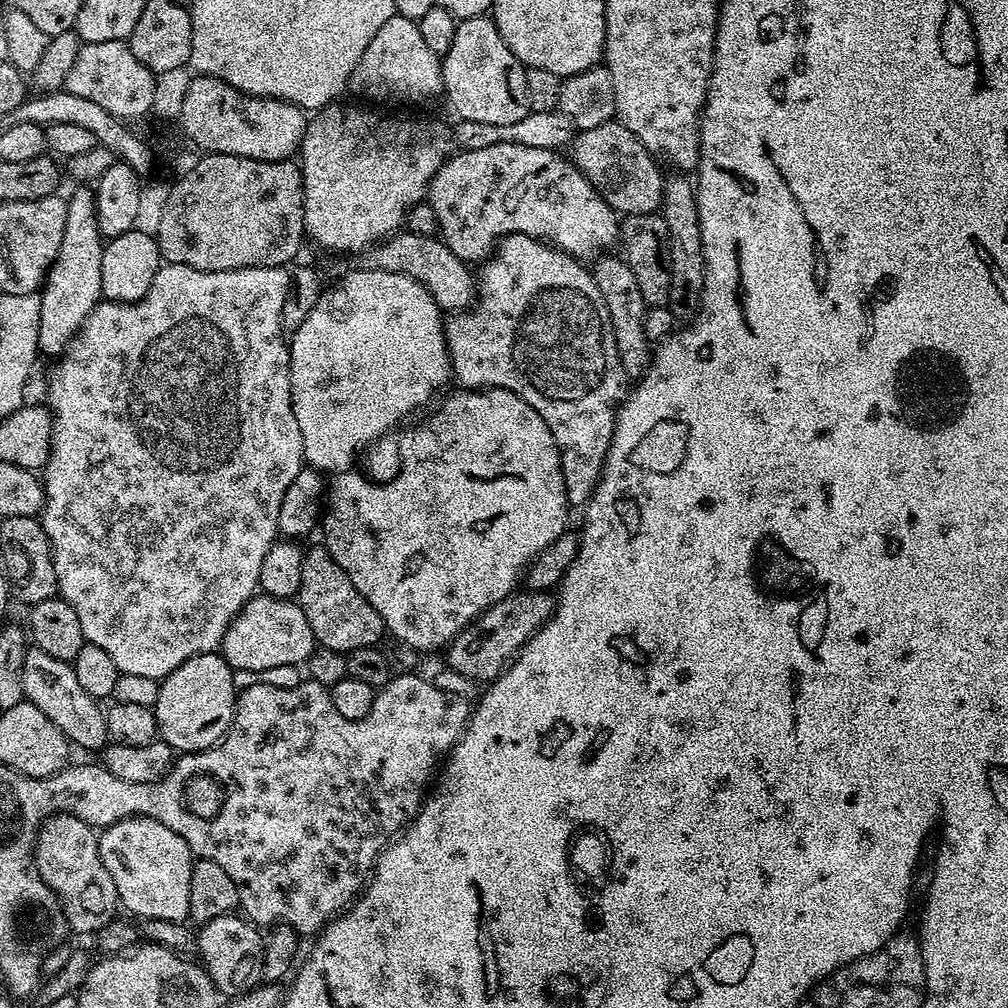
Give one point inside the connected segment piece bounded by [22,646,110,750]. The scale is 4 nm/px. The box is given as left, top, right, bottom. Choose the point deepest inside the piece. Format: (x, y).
(49, 683)

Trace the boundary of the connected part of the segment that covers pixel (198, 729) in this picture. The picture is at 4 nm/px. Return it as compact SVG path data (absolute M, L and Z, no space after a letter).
M214 651L198 654L194 658L182 662L182 666L178 666L178 670L171 672L165 680L159 681L160 689L154 705L159 739L165 740L180 754L204 752L220 743L224 739L224 735L228 733L229 726L232 725L232 717L236 715L238 689L232 677L233 671L234 669L224 661L224 657L220 655L219 651Z

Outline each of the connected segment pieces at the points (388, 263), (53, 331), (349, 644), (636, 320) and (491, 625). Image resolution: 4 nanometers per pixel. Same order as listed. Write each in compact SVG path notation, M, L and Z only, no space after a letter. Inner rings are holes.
M401 230L381 240L371 249L371 263L384 272L402 274L414 278L434 298L445 313L463 312L472 307L476 298L474 272L465 261L459 260L444 241L436 236L420 236L409 230Z
M80 186L73 196L67 197L66 230L62 246L48 268L48 276L39 293L40 321L38 322L38 348L51 358L59 358L76 337L89 314L102 299L102 254L105 237L98 230L96 194L91 187Z
M323 546L308 548L302 558L302 586L298 603L310 622L317 645L335 652L349 653L359 648L370 648L379 645L380 639L386 636L384 619L358 594L358 586L350 582L346 570L334 562L334 558Z
M605 254L591 265L590 271L598 290L602 294L602 302L606 302L606 310L610 314L610 322L614 330L614 346L618 346L618 358L622 362L625 377L639 378L644 375L652 362L653 349L646 338L644 329L644 313L646 305L642 298L642 290L638 290L638 282L630 270L628 261L616 254Z
M517 590L502 598L502 602L490 606L446 646L447 667L475 682L497 680L522 651L525 642L552 617L553 607L554 600L548 592Z

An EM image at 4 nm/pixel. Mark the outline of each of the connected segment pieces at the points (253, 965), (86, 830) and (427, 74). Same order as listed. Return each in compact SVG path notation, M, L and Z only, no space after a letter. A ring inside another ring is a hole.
M243 915L219 916L199 925L196 932L196 951L202 967L208 973L217 993L231 998L249 992L264 980L264 941L261 929Z
M66 812L48 817L36 833L36 872L64 906L68 927L74 933L102 930L117 915L120 899L110 870L100 861L100 842L92 825Z
M394 15L390 22L374 34L366 54L358 62L350 81L351 91L372 100L413 100L420 104L432 100L444 90L444 65L441 53L430 50L422 39L419 23L402 15Z

